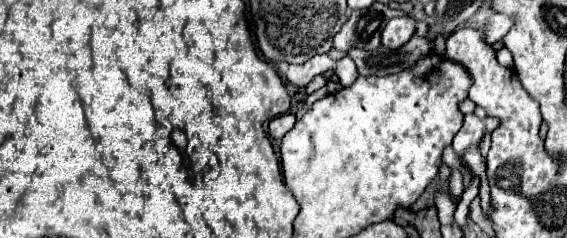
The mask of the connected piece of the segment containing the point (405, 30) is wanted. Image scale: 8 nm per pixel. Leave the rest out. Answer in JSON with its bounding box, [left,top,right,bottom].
[382,16,416,50]

